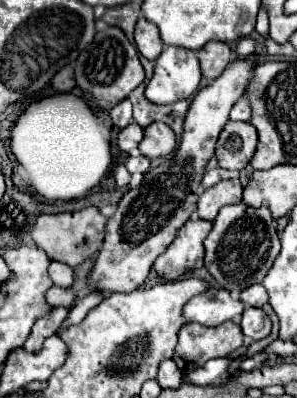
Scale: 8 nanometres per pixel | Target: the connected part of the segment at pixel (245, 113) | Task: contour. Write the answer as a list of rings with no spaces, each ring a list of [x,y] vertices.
[[[243,95],[231,109],[231,115],[229,115],[231,121],[249,121],[251,119],[251,107],[249,107],[249,97]]]

